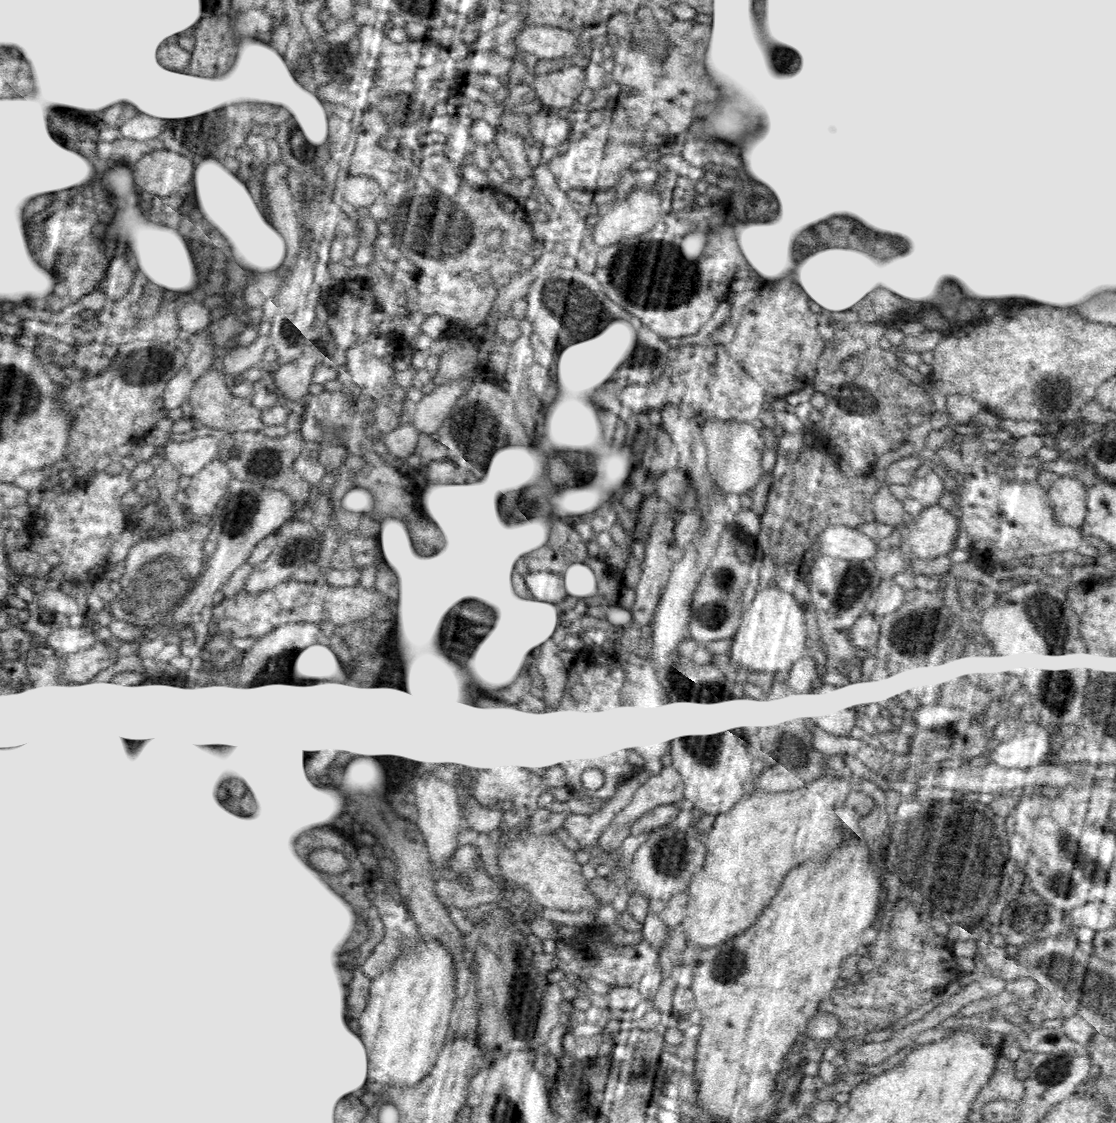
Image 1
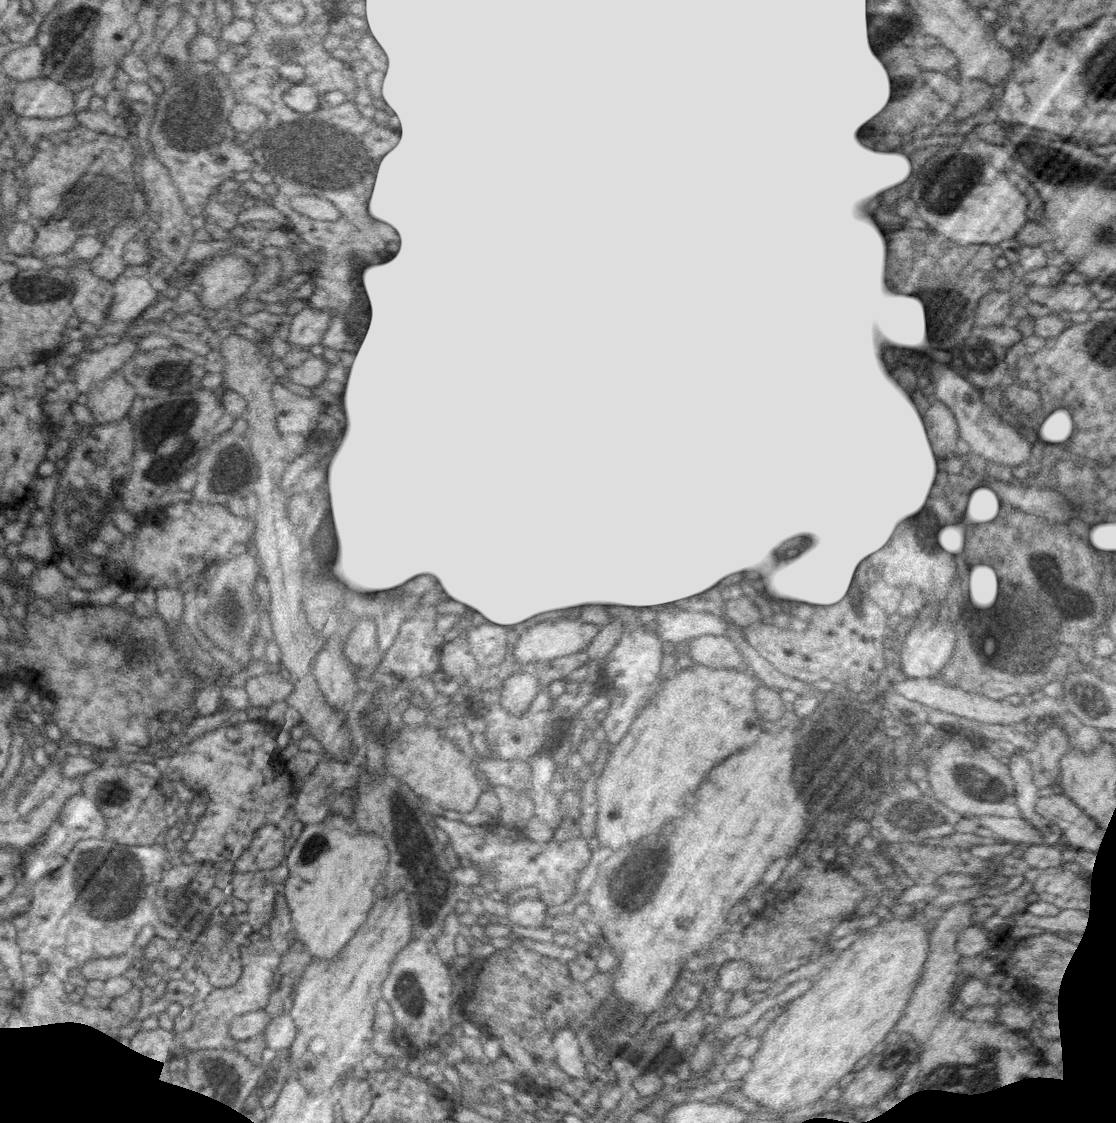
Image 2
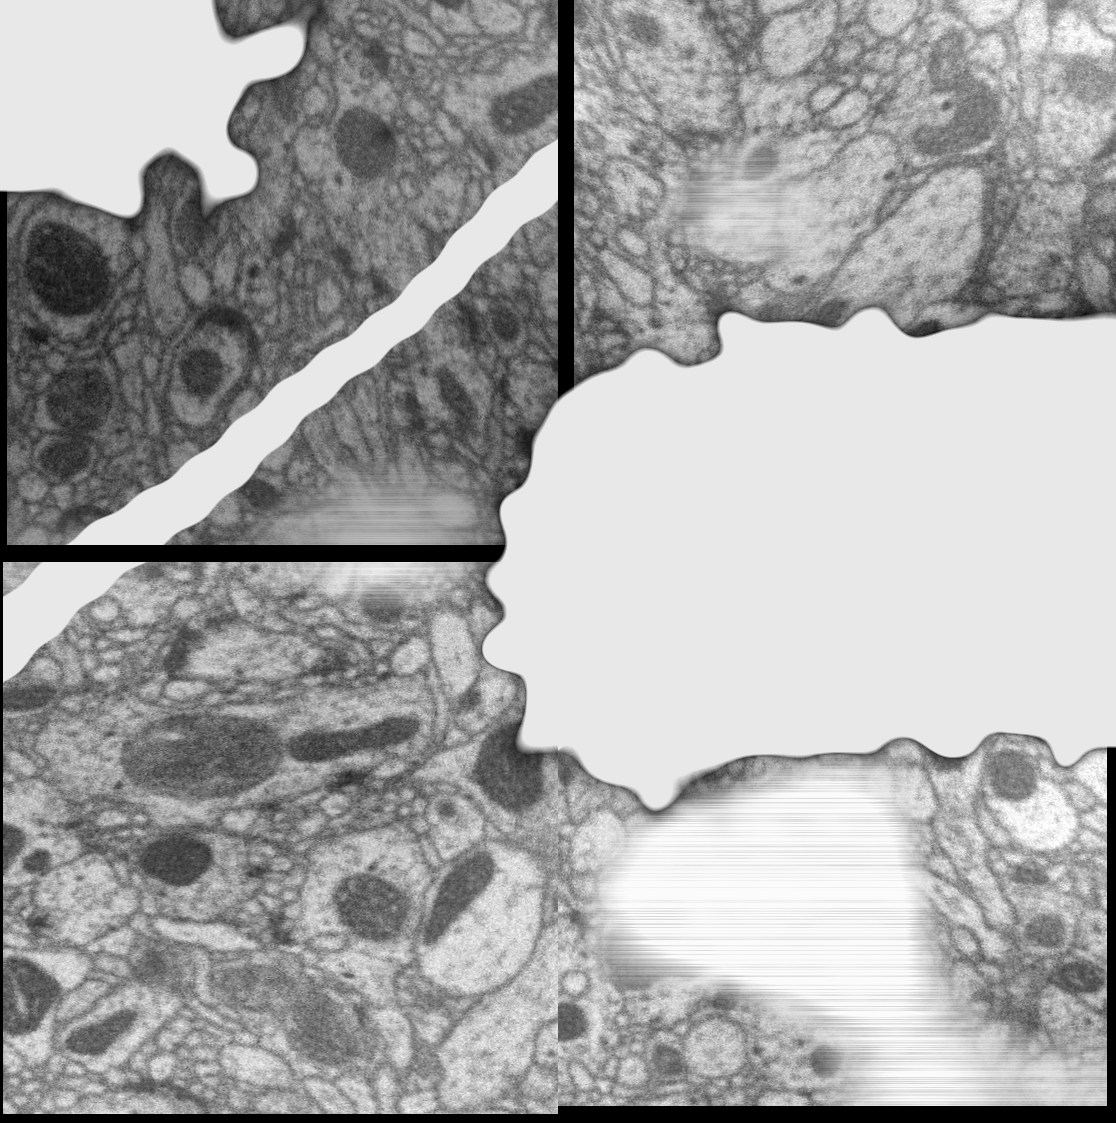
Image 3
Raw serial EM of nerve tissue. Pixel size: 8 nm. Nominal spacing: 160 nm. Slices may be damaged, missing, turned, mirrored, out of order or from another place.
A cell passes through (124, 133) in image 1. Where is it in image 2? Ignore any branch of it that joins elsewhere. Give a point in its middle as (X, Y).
(26, 62)

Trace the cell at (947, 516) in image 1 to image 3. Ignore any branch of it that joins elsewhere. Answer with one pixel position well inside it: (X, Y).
(891, 5)

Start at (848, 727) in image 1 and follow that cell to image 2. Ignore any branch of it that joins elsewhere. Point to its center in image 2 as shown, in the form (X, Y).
(742, 612)

